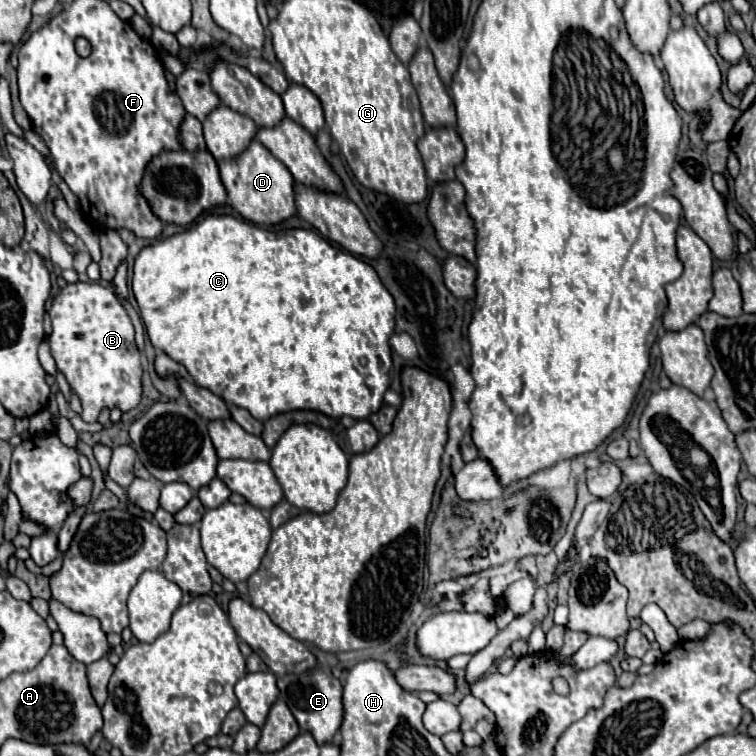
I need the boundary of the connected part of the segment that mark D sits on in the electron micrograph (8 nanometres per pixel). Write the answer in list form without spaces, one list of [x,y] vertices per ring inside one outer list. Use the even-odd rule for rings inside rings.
[[[251,141],[249,147],[241,151],[237,157],[219,161],[217,165],[221,181],[227,189],[227,201],[243,219],[257,225],[271,225],[281,223],[283,219],[295,215],[295,201],[293,201],[295,179],[287,171],[287,167],[281,161],[277,161],[271,155],[271,151],[259,141]]]

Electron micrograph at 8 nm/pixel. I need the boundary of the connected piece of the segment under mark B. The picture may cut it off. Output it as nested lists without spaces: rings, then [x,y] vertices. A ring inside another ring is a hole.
[[[77,281],[61,289],[61,293],[55,297],[51,309],[49,309],[53,331],[49,335],[49,347],[51,355],[57,363],[57,369],[65,375],[67,383],[71,385],[73,393],[79,397],[83,405],[83,421],[95,423],[97,415],[103,409],[117,407],[121,413],[127,413],[135,409],[143,395],[143,365],[141,365],[141,353],[133,339],[133,323],[113,291],[107,285],[93,283],[93,281]]]

